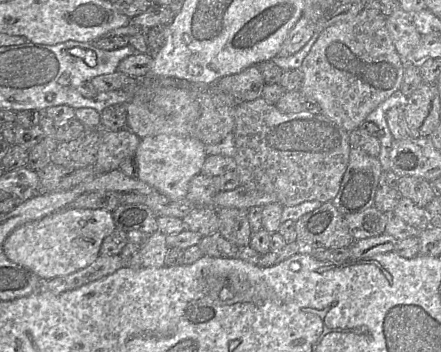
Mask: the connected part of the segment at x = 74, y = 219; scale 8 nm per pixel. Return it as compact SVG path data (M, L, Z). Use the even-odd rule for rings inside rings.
M65 207L17 227L5 239L2 248L9 260L50 280L90 265L100 255L103 239L115 228L110 211Z

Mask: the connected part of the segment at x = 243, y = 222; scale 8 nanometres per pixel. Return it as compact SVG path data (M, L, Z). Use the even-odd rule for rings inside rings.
M218 209L219 232L240 248L248 246L252 235L248 219L249 209Z

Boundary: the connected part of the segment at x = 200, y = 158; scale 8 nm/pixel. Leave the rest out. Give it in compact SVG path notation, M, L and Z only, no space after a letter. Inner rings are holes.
M158 134L142 138L135 153L138 178L173 200L187 196L190 182L201 173L206 158L206 148L203 142L193 137L172 134Z

